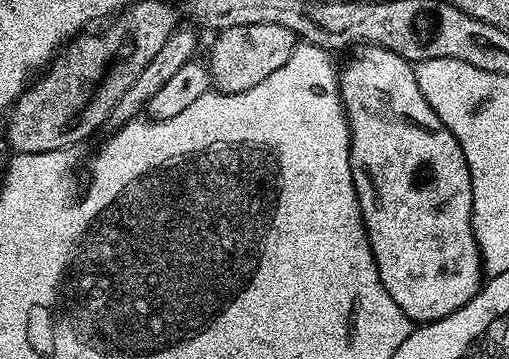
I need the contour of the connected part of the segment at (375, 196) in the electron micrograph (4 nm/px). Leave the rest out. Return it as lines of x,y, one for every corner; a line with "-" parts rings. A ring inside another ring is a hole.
361,44
352,51
353,55
346,60
345,66
340,67
339,77
341,80
341,102
345,105
345,115
349,120
349,163
351,164
351,180
355,184
355,192
357,193
357,199
359,200
359,208
361,209
361,215
363,216
363,224
365,225
365,231
369,237
369,247
373,253
373,259
377,265
377,271
379,272
379,280
383,284
383,288
391,296
391,300
395,300
395,304
399,304
399,308
403,308
403,312
408,316
410,322
414,324
428,324
431,322
438,322
440,318
446,318
451,316
451,312
455,312
459,308
463,308
463,304
467,304
477,294
478,290
483,285
483,267
481,264
481,249
477,247
477,241
473,235
473,181
471,180
471,172
467,168
467,160
465,159
465,153
463,148
459,144
459,140
454,136
450,130
443,124
443,120
439,120
439,116
431,108
429,99
423,96
423,92
419,88
419,80
417,79
417,72
414,63
405,59
402,55
396,54
395,51
388,50
385,47

